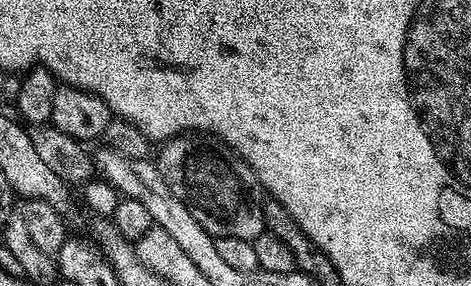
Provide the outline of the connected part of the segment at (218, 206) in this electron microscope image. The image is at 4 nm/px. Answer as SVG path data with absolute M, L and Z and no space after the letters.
M181 133L163 144L160 156L154 162L162 173L166 185L190 209L198 225L206 229L213 239L238 237L256 240L265 234L264 204L258 177L243 162L219 155L221 140L204 133Z

